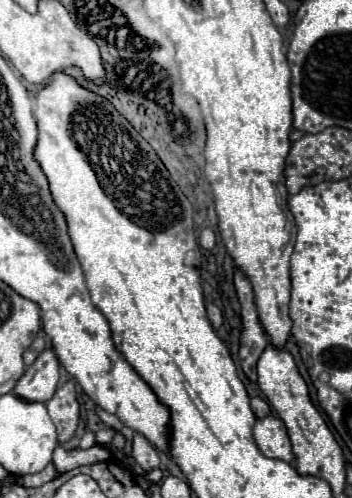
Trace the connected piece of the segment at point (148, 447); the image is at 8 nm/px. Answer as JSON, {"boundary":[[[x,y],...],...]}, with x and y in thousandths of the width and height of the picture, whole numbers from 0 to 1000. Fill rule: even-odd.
{"boundary":[[[392,867],[375,880],[375,916],[392,928],[392,936],[403,936],[415,948],[443,940],[455,932],[443,900],[403,871],[392,871]]]}

